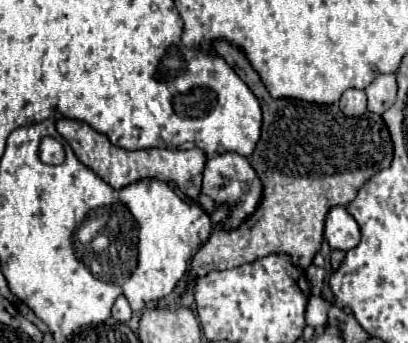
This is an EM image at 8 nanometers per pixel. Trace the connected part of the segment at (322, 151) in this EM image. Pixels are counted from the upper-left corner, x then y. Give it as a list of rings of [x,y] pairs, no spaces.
[[[218,41],[214,45],[214,51],[232,53],[230,61],[234,63],[234,71],[260,101],[260,107],[264,113],[264,125],[262,125],[262,137],[256,145],[254,155],[250,157],[250,163],[264,183],[264,197],[258,211],[250,215],[236,231],[222,229],[222,221],[228,215],[226,207],[218,207],[212,213],[214,229],[210,233],[210,239],[200,247],[200,251],[192,259],[192,275],[198,277],[198,275],[208,273],[210,269],[238,267],[242,263],[250,263],[270,253],[288,253],[294,259],[296,267],[306,269],[312,263],[314,255],[320,251],[320,245],[324,239],[324,219],[328,211],[332,209],[332,193],[334,193],[334,207],[348,205],[356,197],[364,181],[368,181],[372,175],[376,175],[378,171],[386,169],[392,163],[392,139],[390,139],[388,127],[384,125],[384,119],[380,115],[370,113],[370,111],[366,111],[360,117],[346,117],[340,113],[336,105],[316,105],[316,103],[306,103],[306,101],[296,101],[296,99],[272,99],[240,49],[224,41]]]

